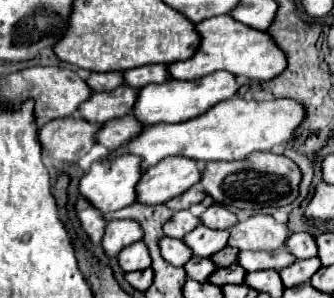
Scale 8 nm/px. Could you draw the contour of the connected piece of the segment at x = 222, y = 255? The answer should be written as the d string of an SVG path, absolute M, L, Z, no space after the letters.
M227 246L227 248L219 250L215 256L211 256L211 260L213 260L219 268L225 268L225 266L231 266L231 264L235 264L235 262L237 262L237 254L239 254L239 250L237 250L237 248Z

